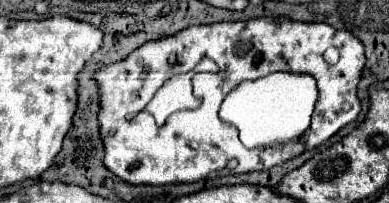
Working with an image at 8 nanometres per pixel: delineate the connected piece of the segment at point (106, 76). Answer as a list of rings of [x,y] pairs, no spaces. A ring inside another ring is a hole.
[[[261,17],[261,19],[249,19],[249,21],[231,21],[231,23],[217,23],[217,25],[193,25],[187,27],[171,37],[157,39],[157,41],[147,41],[141,47],[137,47],[129,57],[101,69],[95,73],[95,81],[99,85],[99,133],[103,137],[103,149],[105,157],[103,163],[105,167],[115,173],[119,179],[133,183],[133,185],[169,185],[169,183],[189,183],[189,181],[199,181],[199,179],[213,179],[231,175],[231,173],[247,173],[247,171],[265,171],[275,165],[281,165],[283,157],[283,147],[289,147],[289,155],[301,155],[307,149],[313,149],[321,143],[325,143],[329,137],[333,137],[339,129],[345,125],[353,123],[361,111],[359,99],[357,99],[357,83],[361,79],[361,69],[365,65],[365,47],[361,41],[357,41],[351,33],[337,31],[331,25],[325,23],[295,23],[285,17]],[[327,49],[337,49],[339,51],[339,61],[329,63],[325,59]],[[201,57],[209,57],[215,63],[219,63],[219,71],[227,71],[227,75],[233,81],[243,81],[243,79],[259,79],[269,73],[277,71],[289,71],[289,73],[307,73],[313,75],[317,81],[317,103],[315,111],[311,115],[311,127],[303,133],[303,141],[291,141],[285,145],[275,145],[275,147],[259,147],[259,149],[247,149],[239,137],[237,129],[223,123],[221,117],[177,117],[171,115],[169,121],[163,127],[155,127],[153,119],[147,115],[137,115],[133,121],[127,121],[127,113],[143,111],[143,105],[151,99],[151,85],[163,85],[169,77],[175,73],[185,73],[195,67],[195,63]]]

